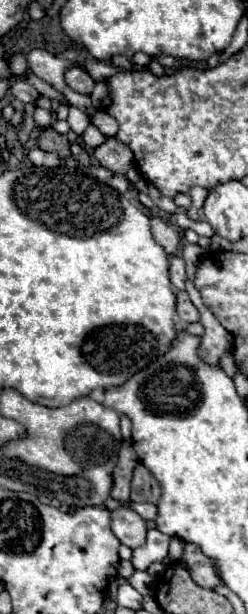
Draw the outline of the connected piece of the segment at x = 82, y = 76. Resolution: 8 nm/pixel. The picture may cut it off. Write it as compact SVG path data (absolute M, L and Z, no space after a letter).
M72 66L66 70L66 84L80 94L92 94L92 90L94 90L90 74L78 66Z

